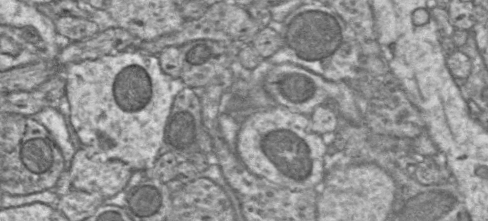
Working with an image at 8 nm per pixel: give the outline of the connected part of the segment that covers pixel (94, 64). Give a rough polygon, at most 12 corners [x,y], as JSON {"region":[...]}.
{"region":[[156,55],[70,63],[83,147],[155,165],[175,96]]}

